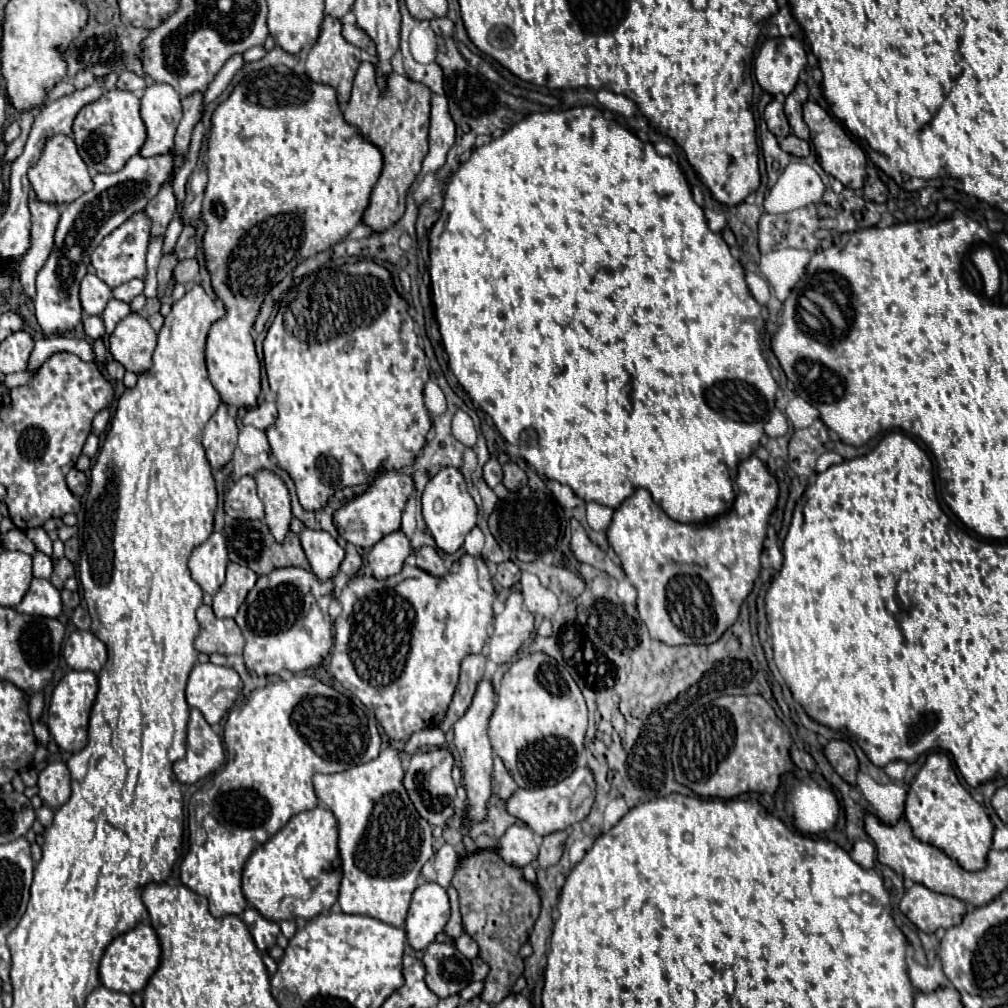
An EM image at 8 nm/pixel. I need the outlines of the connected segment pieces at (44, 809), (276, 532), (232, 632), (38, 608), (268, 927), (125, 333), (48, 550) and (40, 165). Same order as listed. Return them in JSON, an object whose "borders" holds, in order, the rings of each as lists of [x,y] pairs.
{"borders":[[[[41,805],[35,813],[37,813],[37,821],[39,821],[45,829],[49,829],[51,823],[53,823],[53,809],[47,807],[47,805]]],[[[267,469],[257,471],[255,481],[257,481],[259,499],[265,505],[265,523],[269,527],[271,535],[277,541],[285,541],[285,535],[289,533],[289,523],[293,519],[289,491],[287,491],[285,483]]],[[[201,605],[197,609],[197,621],[201,631],[195,639],[195,649],[207,655],[241,655],[245,639],[241,629],[233,619],[217,619],[209,605]]],[[[33,579],[27,595],[15,607],[17,613],[59,617],[61,615],[61,595],[47,579]]],[[[247,909],[243,913],[243,921],[245,925],[249,927],[253,939],[255,939],[255,945],[261,953],[269,953],[269,949],[275,945],[281,929],[277,923],[265,919],[257,909]]],[[[129,313],[117,323],[113,335],[109,337],[109,351],[115,361],[119,361],[131,373],[143,373],[151,365],[151,353],[155,351],[157,333],[151,329],[149,321],[137,313]]],[[[38,527],[28,529],[26,534],[35,543],[38,550],[52,558],[53,564],[55,565],[58,560],[52,557],[52,541],[46,531],[42,527]]],[[[55,135],[45,143],[41,159],[37,161],[35,167],[29,169],[29,181],[31,181],[33,191],[37,193],[39,201],[51,201],[57,207],[67,205],[67,203],[75,201],[77,197],[81,197],[83,193],[93,189],[89,169],[87,169],[85,161],[79,157],[73,139],[67,135]]]]}

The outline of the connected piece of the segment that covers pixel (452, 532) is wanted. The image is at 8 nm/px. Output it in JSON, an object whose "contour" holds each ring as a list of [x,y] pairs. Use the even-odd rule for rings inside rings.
{"contour":[[[445,467],[429,481],[423,493],[423,517],[443,553],[453,555],[463,545],[467,533],[477,525],[477,505],[467,493],[467,485],[459,469]]]}

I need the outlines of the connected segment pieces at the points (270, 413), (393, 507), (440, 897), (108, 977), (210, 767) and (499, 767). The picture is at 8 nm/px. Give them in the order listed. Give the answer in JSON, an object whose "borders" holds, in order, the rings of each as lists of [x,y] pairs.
{"borders":[[[[265,401],[265,403],[253,407],[253,409],[249,409],[249,411],[245,413],[243,425],[253,425],[253,427],[257,427],[257,429],[267,429],[269,425],[273,425],[275,417],[277,417],[277,407],[275,407],[275,403]]],[[[389,471],[375,477],[369,491],[355,497],[345,507],[333,513],[333,521],[339,535],[355,547],[363,547],[365,551],[369,551],[371,545],[375,545],[375,541],[381,541],[387,533],[393,533],[395,529],[401,529],[401,515],[413,491],[415,483],[405,471]]],[[[423,883],[415,889],[411,907],[407,913],[405,929],[407,943],[415,951],[427,949],[429,943],[435,941],[437,933],[445,929],[449,921],[449,899],[441,885]]],[[[139,923],[135,929],[115,937],[111,941],[111,945],[105,949],[105,955],[99,965],[101,985],[107,989],[113,989],[113,991],[127,993],[127,995],[143,991],[149,977],[153,975],[153,971],[159,965],[159,957],[161,957],[161,947],[159,947],[159,939],[157,939],[153,927],[147,923]]],[[[191,709],[187,727],[187,755],[173,765],[173,771],[181,783],[195,783],[211,771],[217,771],[225,761],[219,735],[209,727],[201,711]]],[[[495,755],[495,767],[493,767],[493,793],[507,801],[515,793],[517,785],[513,777],[507,773],[503,761],[499,761],[499,755]]]]}

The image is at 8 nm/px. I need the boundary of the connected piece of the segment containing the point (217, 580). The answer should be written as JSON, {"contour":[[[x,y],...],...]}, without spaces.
{"contour":[[[211,533],[211,537],[193,549],[189,557],[191,579],[199,583],[199,587],[215,595],[225,581],[225,567],[229,563],[225,537],[221,533]]]}

